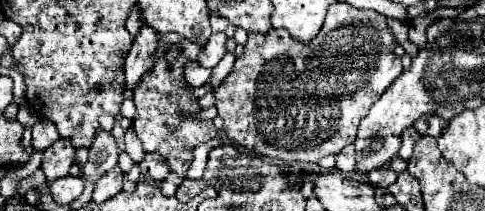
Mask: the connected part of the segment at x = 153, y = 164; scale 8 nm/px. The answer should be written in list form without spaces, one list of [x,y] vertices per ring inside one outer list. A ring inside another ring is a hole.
[[[146,153],[144,161],[142,161],[138,167],[140,167],[140,171],[142,171],[144,177],[148,177],[148,179],[156,179],[156,181],[166,179],[166,175],[170,173],[170,167],[168,167],[168,163],[164,163],[164,159],[162,159],[160,153],[158,153],[158,155],[154,155],[154,153]]]

